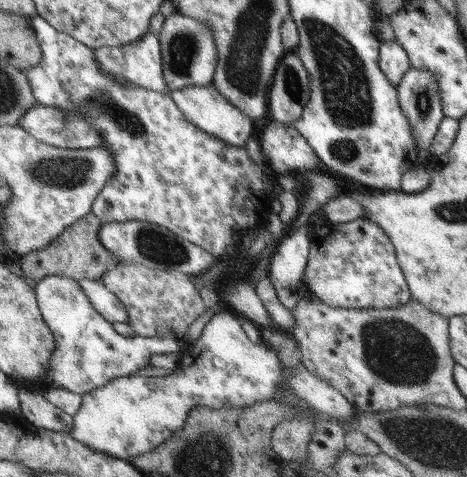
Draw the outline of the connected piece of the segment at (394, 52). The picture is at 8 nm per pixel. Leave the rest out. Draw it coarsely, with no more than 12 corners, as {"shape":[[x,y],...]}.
{"shape":[[396,41],[379,44],[379,67],[394,87],[410,69]]}

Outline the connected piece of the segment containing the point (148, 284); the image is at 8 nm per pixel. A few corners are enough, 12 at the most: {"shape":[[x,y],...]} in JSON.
{"shape":[[120,261],[102,276],[141,337],[183,341],[206,312],[182,273]]}

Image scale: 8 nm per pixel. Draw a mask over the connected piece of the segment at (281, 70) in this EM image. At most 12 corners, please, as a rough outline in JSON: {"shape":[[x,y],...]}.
{"shape":[[286,52],[271,84],[272,121],[295,124],[311,78]]}

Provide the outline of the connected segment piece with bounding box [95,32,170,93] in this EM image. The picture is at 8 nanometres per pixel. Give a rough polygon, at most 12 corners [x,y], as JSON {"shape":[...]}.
{"shape":[[159,35],[95,49],[123,83],[170,93]]}

